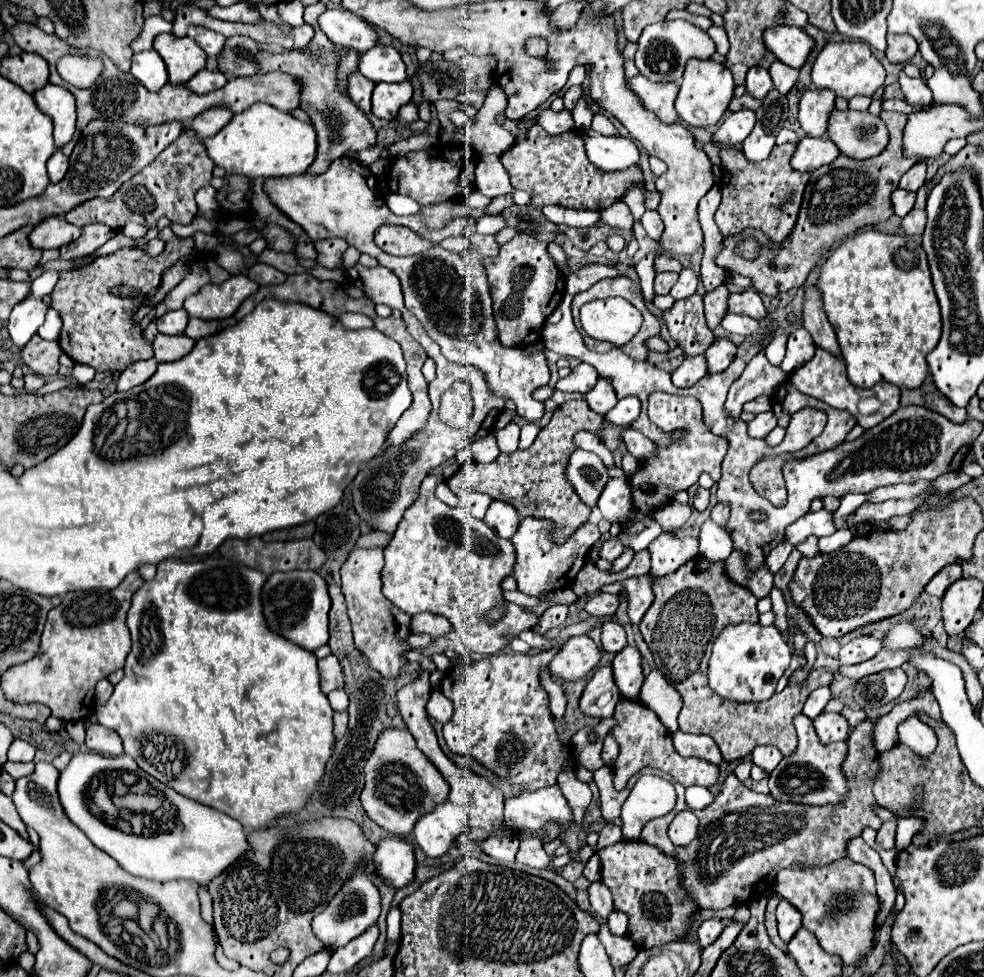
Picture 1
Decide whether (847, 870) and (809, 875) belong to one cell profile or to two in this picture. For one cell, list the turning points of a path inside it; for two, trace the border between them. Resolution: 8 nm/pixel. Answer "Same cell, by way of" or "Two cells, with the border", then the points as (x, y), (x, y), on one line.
Same cell, by way of (823, 887)

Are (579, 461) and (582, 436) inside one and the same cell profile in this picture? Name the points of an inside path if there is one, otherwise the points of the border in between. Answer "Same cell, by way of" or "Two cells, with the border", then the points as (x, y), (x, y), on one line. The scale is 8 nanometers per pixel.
Two cells, with the border (578, 450), (588, 451), (596, 454), (596, 456), (598, 456), (598, 458), (600, 458), (600, 460), (607, 467)

